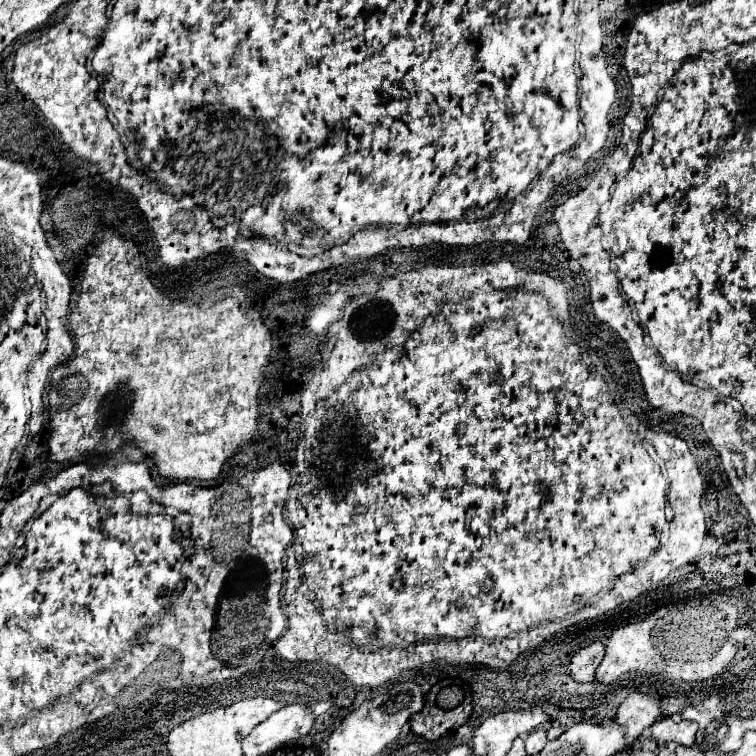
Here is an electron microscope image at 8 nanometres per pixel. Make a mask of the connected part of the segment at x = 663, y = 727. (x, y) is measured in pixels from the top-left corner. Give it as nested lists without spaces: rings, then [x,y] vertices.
[[[664,716],[664,718],[660,718],[658,722],[652,724],[650,734],[658,744],[676,742],[676,744],[682,744],[682,746],[692,746],[694,738],[696,738],[696,730],[698,730],[696,722],[672,720],[670,716]]]

